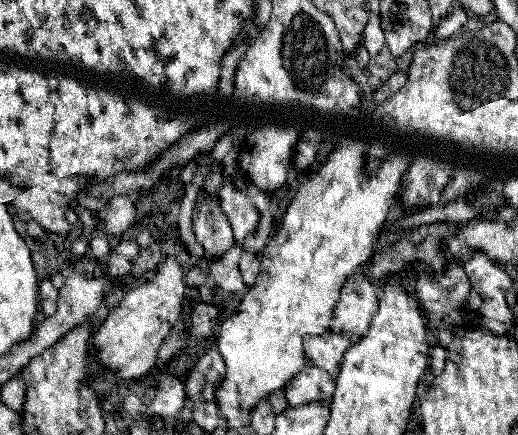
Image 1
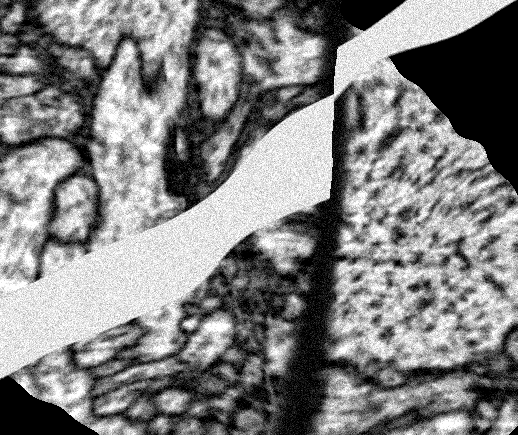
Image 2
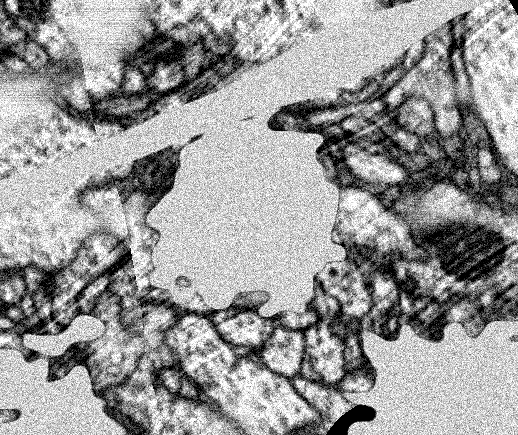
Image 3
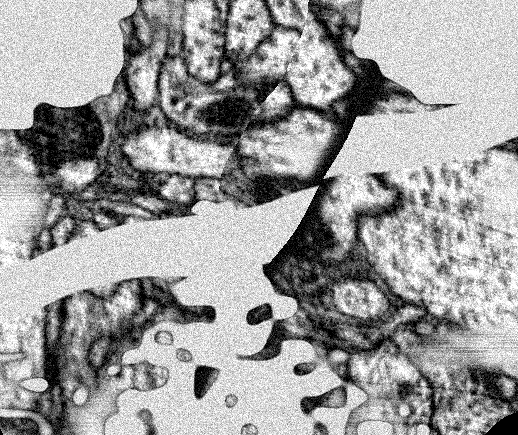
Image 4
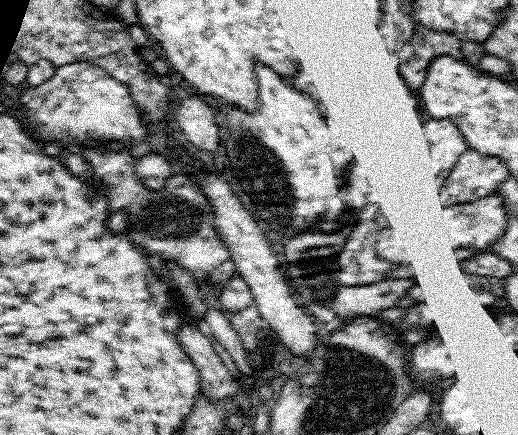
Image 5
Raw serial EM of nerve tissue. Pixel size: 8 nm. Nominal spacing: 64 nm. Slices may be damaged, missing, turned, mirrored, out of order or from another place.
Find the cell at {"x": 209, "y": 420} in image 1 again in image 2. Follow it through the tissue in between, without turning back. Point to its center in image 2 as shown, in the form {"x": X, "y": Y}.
{"x": 172, "y": 400}

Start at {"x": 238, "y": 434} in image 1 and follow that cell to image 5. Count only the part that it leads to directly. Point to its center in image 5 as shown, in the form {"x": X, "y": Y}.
{"x": 487, "y": 264}

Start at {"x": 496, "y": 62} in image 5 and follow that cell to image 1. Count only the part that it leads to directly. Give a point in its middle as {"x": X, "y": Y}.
{"x": 438, "y": 357}

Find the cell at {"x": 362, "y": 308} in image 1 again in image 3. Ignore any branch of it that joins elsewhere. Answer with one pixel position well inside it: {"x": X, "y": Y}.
{"x": 245, "y": 328}

